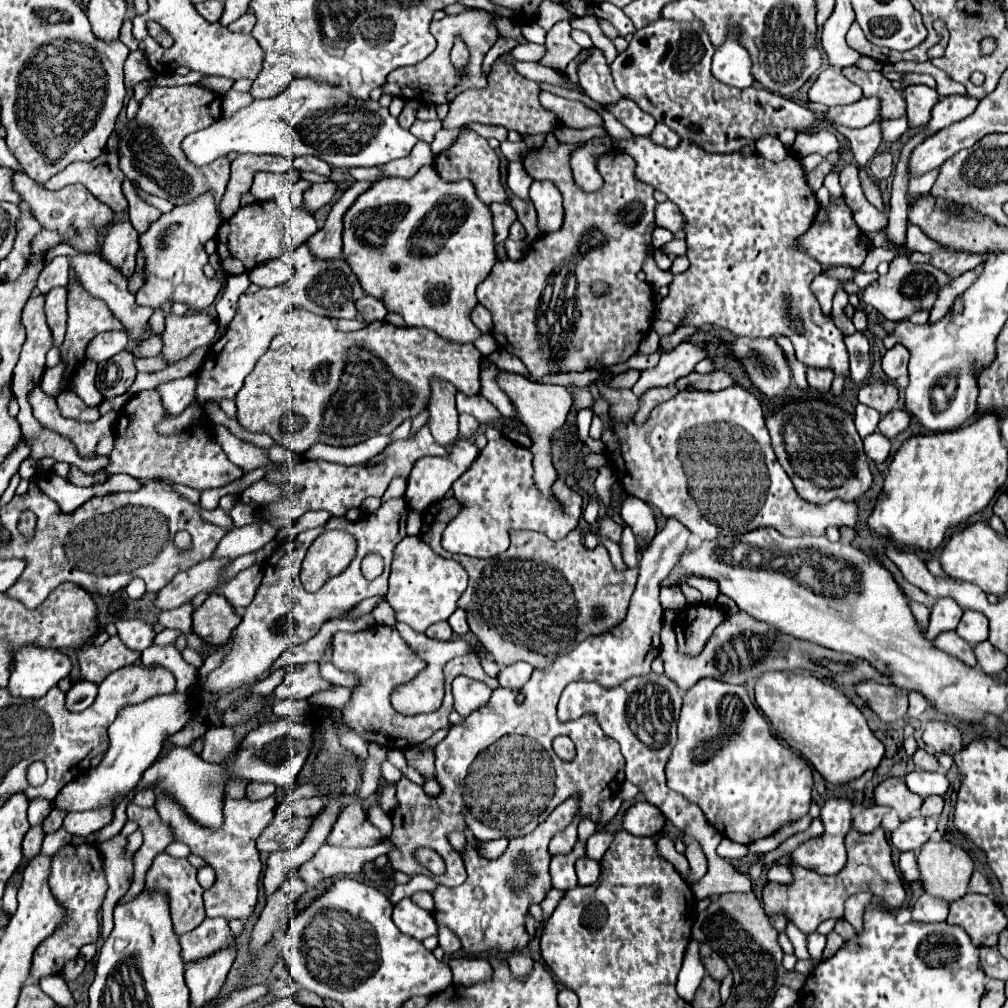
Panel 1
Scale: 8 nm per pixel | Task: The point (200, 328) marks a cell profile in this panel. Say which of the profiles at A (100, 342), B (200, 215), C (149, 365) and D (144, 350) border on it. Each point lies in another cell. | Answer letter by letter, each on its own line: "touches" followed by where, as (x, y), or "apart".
A: apart
B: touches (165, 316)
C: touches (165, 358)
D: touches (163, 344)

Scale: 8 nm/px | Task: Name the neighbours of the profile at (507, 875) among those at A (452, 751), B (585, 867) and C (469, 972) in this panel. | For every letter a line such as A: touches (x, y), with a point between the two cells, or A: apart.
A: touches (544, 820)
B: apart
C: touches (475, 956)

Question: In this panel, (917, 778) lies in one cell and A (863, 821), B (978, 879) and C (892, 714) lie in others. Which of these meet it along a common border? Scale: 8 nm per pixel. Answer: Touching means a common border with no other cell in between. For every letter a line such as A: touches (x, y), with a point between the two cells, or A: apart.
A: apart
B: apart
C: apart

